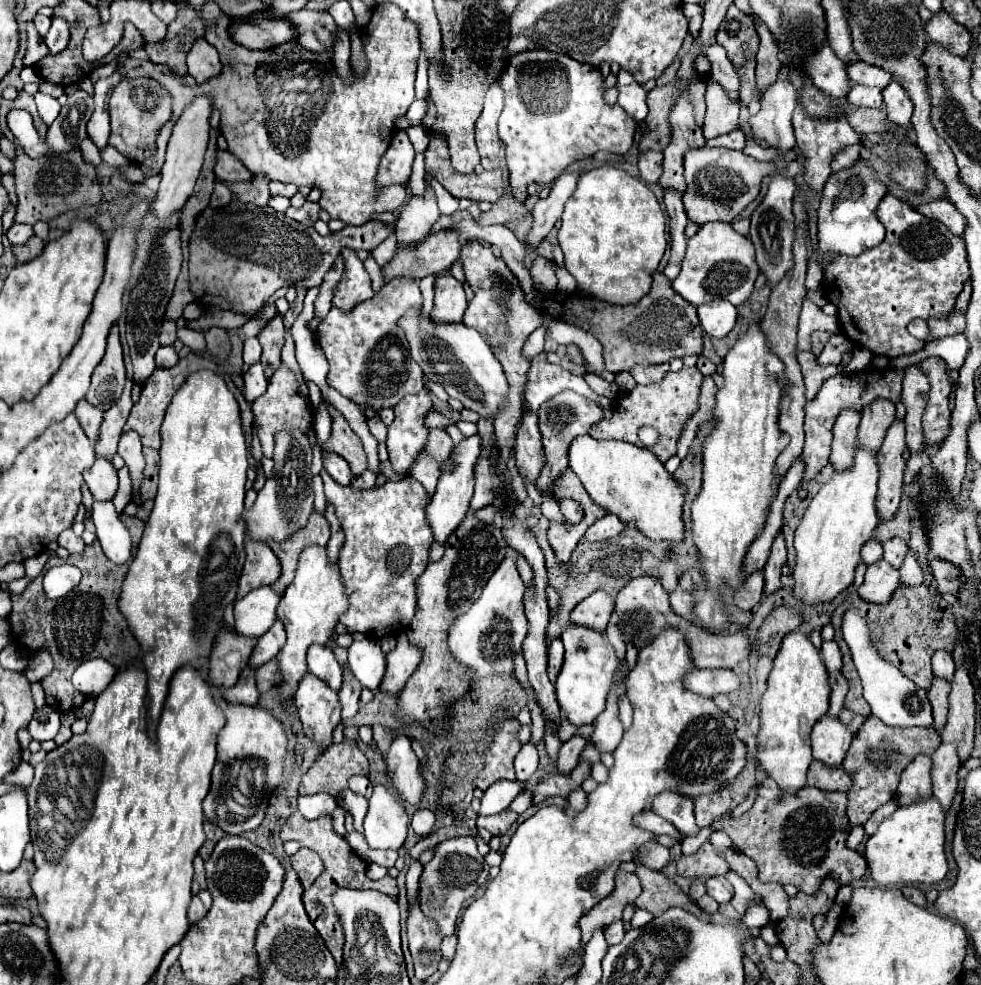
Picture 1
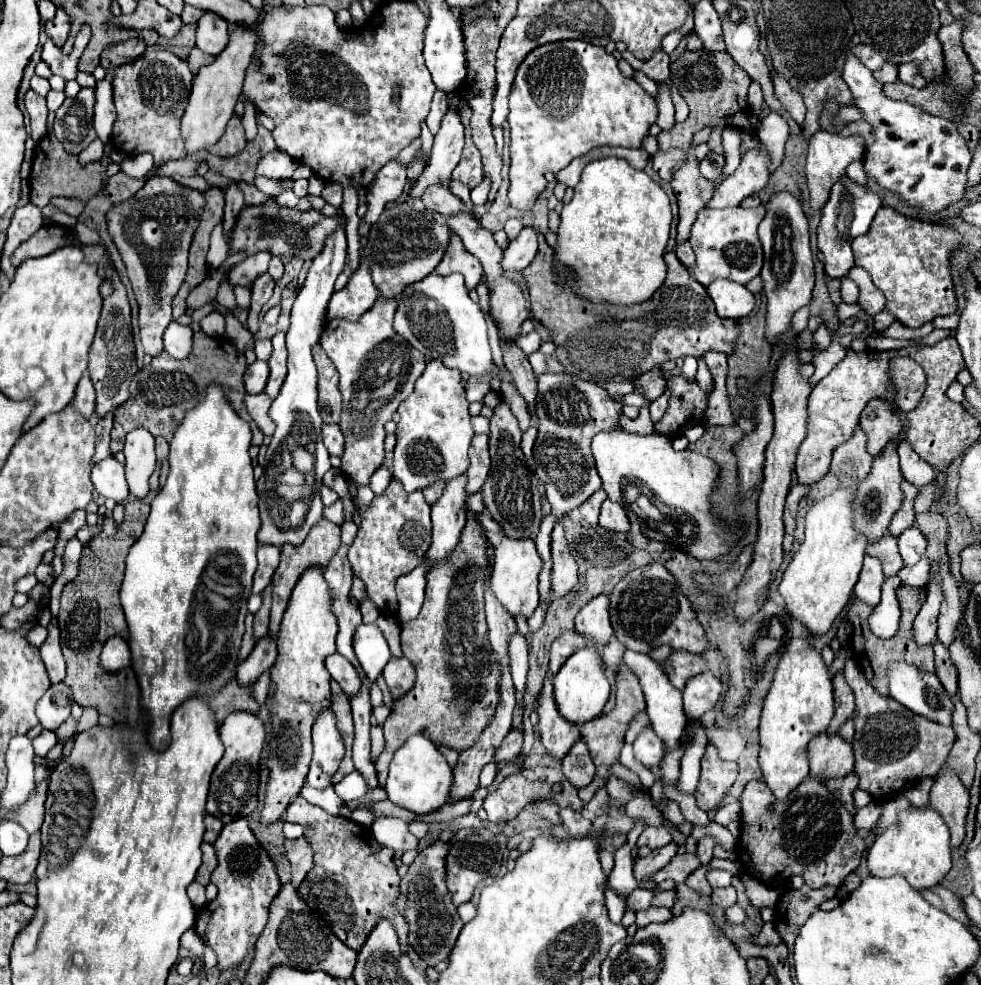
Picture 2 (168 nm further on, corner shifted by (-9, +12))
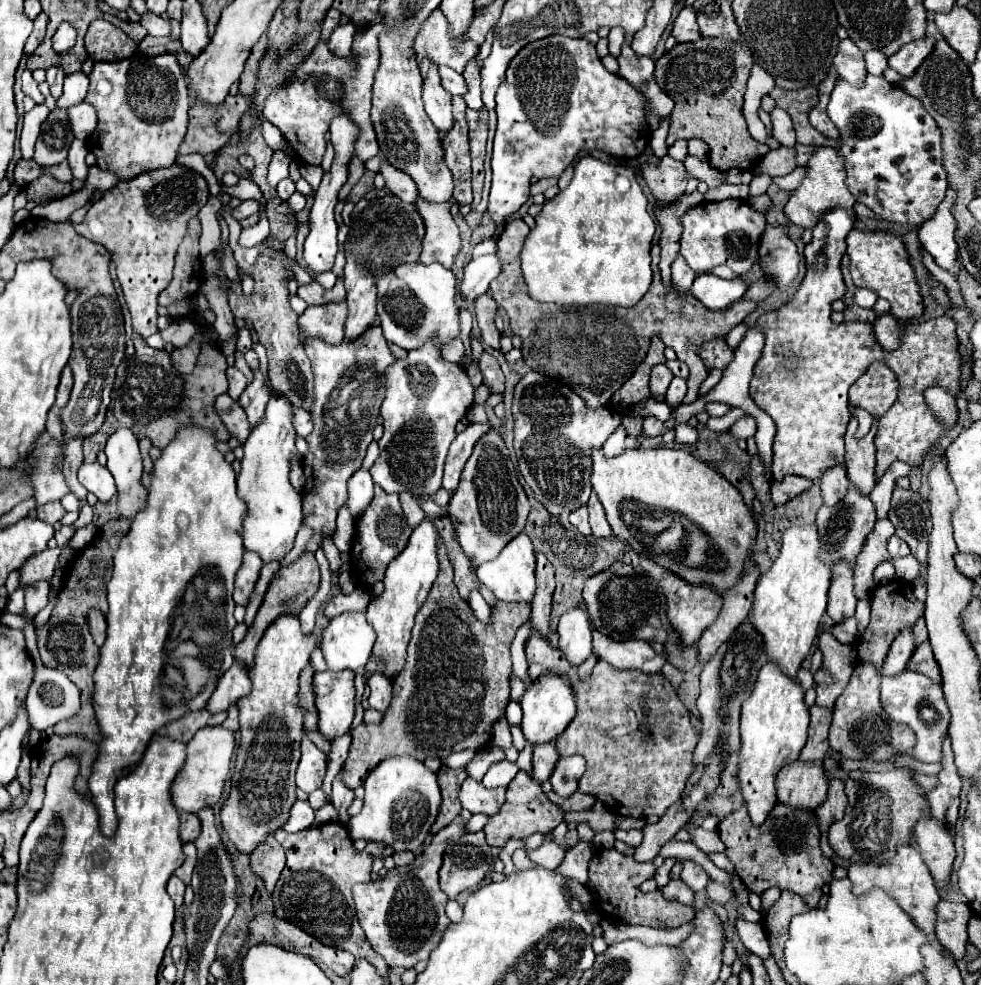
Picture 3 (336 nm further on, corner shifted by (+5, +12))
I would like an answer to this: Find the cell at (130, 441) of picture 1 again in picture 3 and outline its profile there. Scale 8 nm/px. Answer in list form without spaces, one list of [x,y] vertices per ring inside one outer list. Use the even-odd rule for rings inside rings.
[[[121,428],[109,436],[105,454],[107,468],[117,486],[117,518],[133,520],[137,512],[145,508],[149,494],[147,488],[141,484],[143,462],[137,438],[129,428]]]

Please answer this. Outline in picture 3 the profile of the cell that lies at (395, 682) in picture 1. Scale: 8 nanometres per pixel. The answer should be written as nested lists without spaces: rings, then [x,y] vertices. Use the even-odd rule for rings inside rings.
[[[373,674],[369,678],[369,688],[371,688],[371,694],[367,698],[369,706],[379,712],[385,712],[391,702],[391,680],[385,678],[383,674]]]

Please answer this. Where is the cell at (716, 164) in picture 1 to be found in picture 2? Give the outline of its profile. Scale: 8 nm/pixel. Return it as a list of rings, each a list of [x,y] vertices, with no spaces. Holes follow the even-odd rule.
[[[707,156],[701,160],[701,174],[711,180],[711,182],[717,182],[717,180],[723,180],[723,166],[725,166],[725,158],[723,156]]]

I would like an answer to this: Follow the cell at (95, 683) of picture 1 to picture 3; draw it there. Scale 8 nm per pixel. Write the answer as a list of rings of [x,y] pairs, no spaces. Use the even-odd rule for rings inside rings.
[[[91,608],[91,610],[87,610],[87,620],[89,620],[87,626],[89,626],[89,632],[91,632],[95,644],[101,646],[101,644],[105,642],[105,630],[107,630],[107,624],[105,624],[105,616],[103,616],[103,612]]]

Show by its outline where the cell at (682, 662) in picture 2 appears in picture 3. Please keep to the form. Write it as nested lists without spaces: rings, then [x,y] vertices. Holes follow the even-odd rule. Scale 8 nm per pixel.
[[[593,632],[593,652],[599,660],[609,662],[617,670],[641,670],[645,674],[655,674],[667,662],[665,654],[655,654],[645,640],[625,640],[617,642],[609,636]]]

